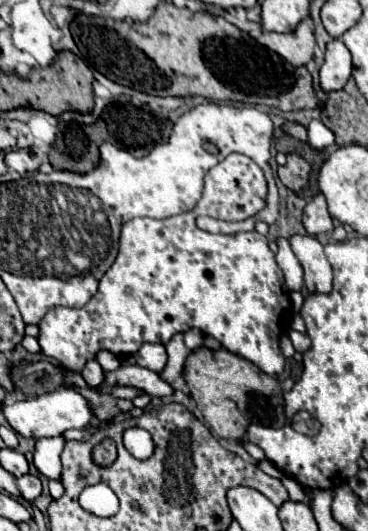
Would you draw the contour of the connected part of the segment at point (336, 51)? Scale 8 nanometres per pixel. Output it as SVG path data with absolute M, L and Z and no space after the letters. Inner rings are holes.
M332 39L326 45L326 59L320 67L320 85L326 91L342 89L352 71L352 55L348 55L348 47L340 39Z

